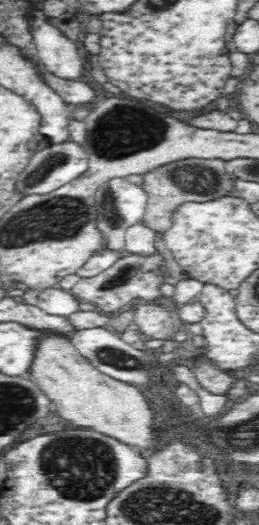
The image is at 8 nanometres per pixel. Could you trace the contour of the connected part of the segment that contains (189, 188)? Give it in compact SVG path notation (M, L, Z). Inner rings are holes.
M211 158L209 162L175 162L175 166L167 166L163 174L157 170L142 176L144 179L144 191L148 193L149 206L147 216L149 224L155 230L166 232L173 225L175 211L187 203L206 203L221 196L231 196L233 192L233 177L223 170L223 160ZM153 206L153 208L151 208Z

